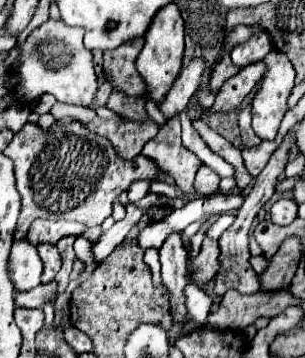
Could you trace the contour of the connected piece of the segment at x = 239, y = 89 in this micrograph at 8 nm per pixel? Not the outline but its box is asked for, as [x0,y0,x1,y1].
[213,61,265,113]

